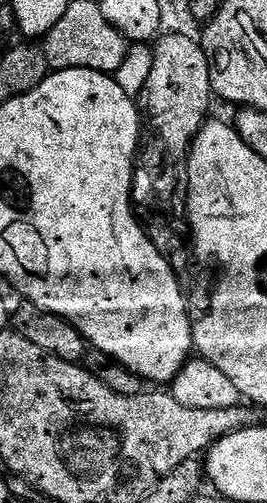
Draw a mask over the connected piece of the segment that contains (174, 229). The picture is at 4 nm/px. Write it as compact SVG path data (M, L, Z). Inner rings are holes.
M166 35L154 44L152 69L141 94L145 135L151 140L148 143L146 140L145 150L138 160L131 185L131 197L135 218L153 241L153 245L157 245L159 252L171 257L182 245L183 235L185 239L189 231L186 220L187 155L191 152L191 142L195 140L203 124L208 122L207 110L211 107L213 92L211 66L203 51L202 42L198 38L190 39L187 35Z

